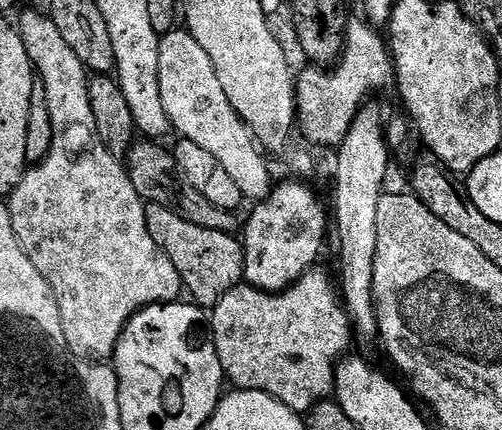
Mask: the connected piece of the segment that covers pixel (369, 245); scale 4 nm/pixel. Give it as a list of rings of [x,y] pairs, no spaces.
[[[365,105],[359,111],[357,117],[353,121],[353,125],[349,129],[349,133],[345,137],[345,141],[339,144],[337,148],[337,154],[335,163],[335,211],[333,207],[333,227],[339,230],[339,281],[343,285],[341,288],[341,297],[345,302],[345,308],[348,318],[351,321],[353,328],[353,335],[356,340],[359,339],[363,343],[376,343],[380,342],[379,337],[379,322],[377,321],[377,313],[375,312],[375,298],[373,297],[373,261],[377,257],[377,205],[379,200],[383,198],[385,194],[385,188],[383,188],[383,182],[387,179],[387,170],[391,167],[391,155],[393,155],[392,148],[387,145],[387,132],[385,130],[385,118],[383,119],[383,111],[379,107],[371,107],[372,105]]]

